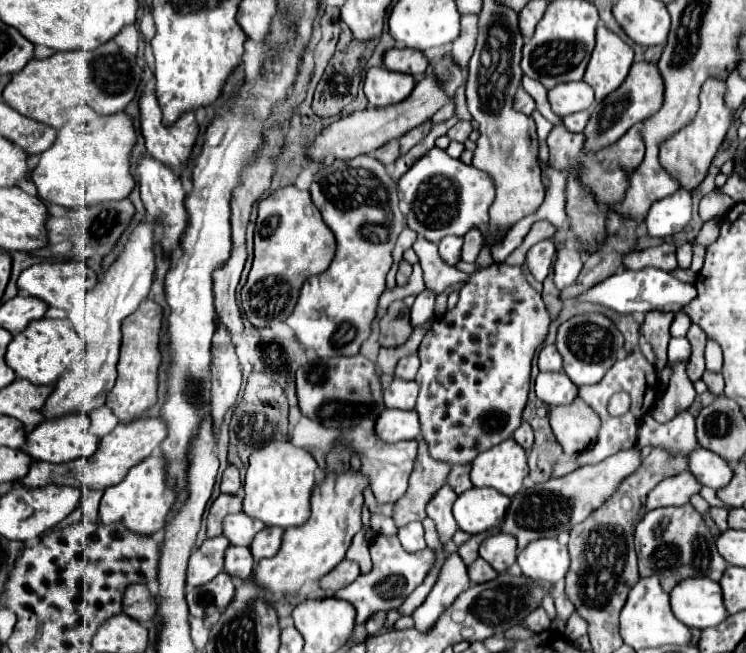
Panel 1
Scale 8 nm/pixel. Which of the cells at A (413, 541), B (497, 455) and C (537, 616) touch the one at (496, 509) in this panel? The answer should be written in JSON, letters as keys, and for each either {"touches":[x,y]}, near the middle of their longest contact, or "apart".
{"A":"apart","B":{"touches":[495,489]},"C":"apart"}

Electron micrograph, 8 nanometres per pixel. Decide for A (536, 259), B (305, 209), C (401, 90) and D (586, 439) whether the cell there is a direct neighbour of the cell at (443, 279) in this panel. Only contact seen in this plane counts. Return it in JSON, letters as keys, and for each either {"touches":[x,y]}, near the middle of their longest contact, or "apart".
{"A":"apart","B":"apart","C":"apart","D":"apart"}

